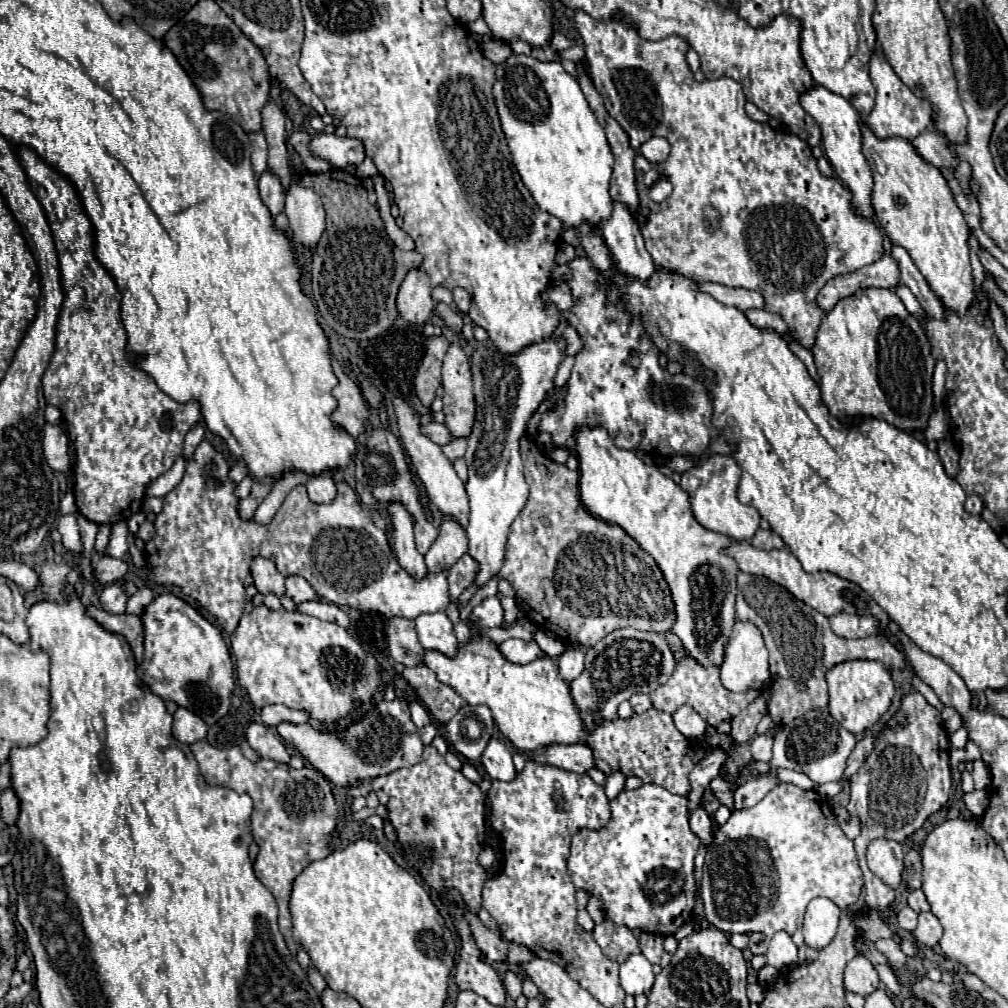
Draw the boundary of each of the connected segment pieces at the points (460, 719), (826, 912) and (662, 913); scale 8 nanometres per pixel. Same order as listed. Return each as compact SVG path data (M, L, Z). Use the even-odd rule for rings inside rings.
M463 705L445 725L445 739L459 755L477 761L493 737L493 717L485 705Z
M815 897L807 905L805 921L803 921L803 933L805 943L811 949L821 949L829 945L837 933L841 909L827 897Z
M647 783L647 785L641 785L637 789L631 789L631 791L623 791L619 793L617 799L611 801L611 819L609 823L595 831L595 829L581 829L573 841L571 841L571 855L569 855L569 861L567 861L567 871L571 875L571 881L577 889L585 889L587 893L591 895L597 895L601 901L603 901L603 907L605 907L605 917L609 921L613 921L615 925L625 925L629 929L641 929L641 931L647 931L647 933L657 933L657 935L673 935L679 931L681 925L689 923L691 921L691 915L693 915L693 907L695 907L695 897L697 897L697 885L695 885L695 853L701 845L701 839L691 831L689 827L689 811L687 811L687 797L681 797L681 795L673 795L669 793L667 789L659 787L659 785L653 785L653 783Z

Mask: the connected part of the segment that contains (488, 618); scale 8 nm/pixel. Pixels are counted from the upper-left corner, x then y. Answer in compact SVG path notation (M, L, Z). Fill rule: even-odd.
M487 597L487 599L483 599L483 601L471 611L469 619L471 619L473 623L477 623L479 627L501 627L501 625L505 625L501 601L499 601L497 597Z

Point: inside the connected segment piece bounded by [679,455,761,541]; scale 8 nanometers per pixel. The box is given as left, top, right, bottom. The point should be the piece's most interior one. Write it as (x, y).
(712, 486)

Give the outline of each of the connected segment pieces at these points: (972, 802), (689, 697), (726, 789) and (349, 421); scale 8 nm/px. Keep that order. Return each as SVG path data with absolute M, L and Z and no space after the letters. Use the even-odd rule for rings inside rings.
M977 789L971 793L963 793L963 801L965 801L965 807L977 817L981 817L985 813L985 809L989 807L990 803L987 792Z
M683 651L681 659L677 661L677 667L675 671L671 673L669 681L661 687L657 687L655 691L649 693L651 701L653 701L653 707L657 711L665 711L665 713L675 713L681 705L691 705L709 725L717 727L719 723L727 721L727 719L733 719L735 715L739 715L749 703L753 703L757 697L759 697L759 691L757 689L749 689L745 693L733 693L733 691L727 691L719 679L719 667L711 665L711 667L703 667L699 665L687 651Z
M717 776L710 783L710 788L715 792L716 797L722 805L733 810L734 799L730 784L721 776Z
M331 359L331 367L335 377L339 379L337 387L333 387L333 397L337 399L337 409L331 413L331 421L339 423L349 435L363 435L363 425L367 421L367 407L361 397L357 383L343 373L339 363Z

